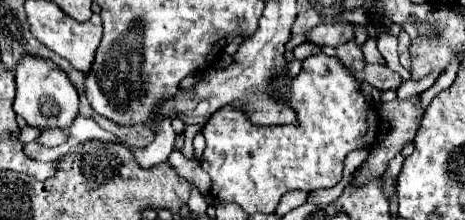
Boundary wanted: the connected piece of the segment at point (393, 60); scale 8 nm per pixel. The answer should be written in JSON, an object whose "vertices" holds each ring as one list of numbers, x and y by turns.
{"vertices":[[381,34,377,39,377,48,386,61,386,65,393,71,397,72,404,80,410,80,409,70,404,70,400,65,398,57,398,39,389,34]]}

